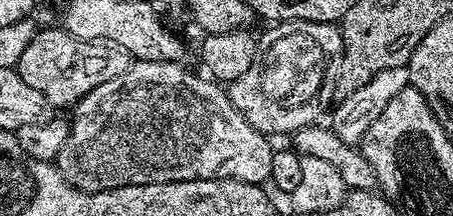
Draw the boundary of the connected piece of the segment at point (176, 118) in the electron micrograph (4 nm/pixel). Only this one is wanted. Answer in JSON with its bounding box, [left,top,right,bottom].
[56,61,274,192]

